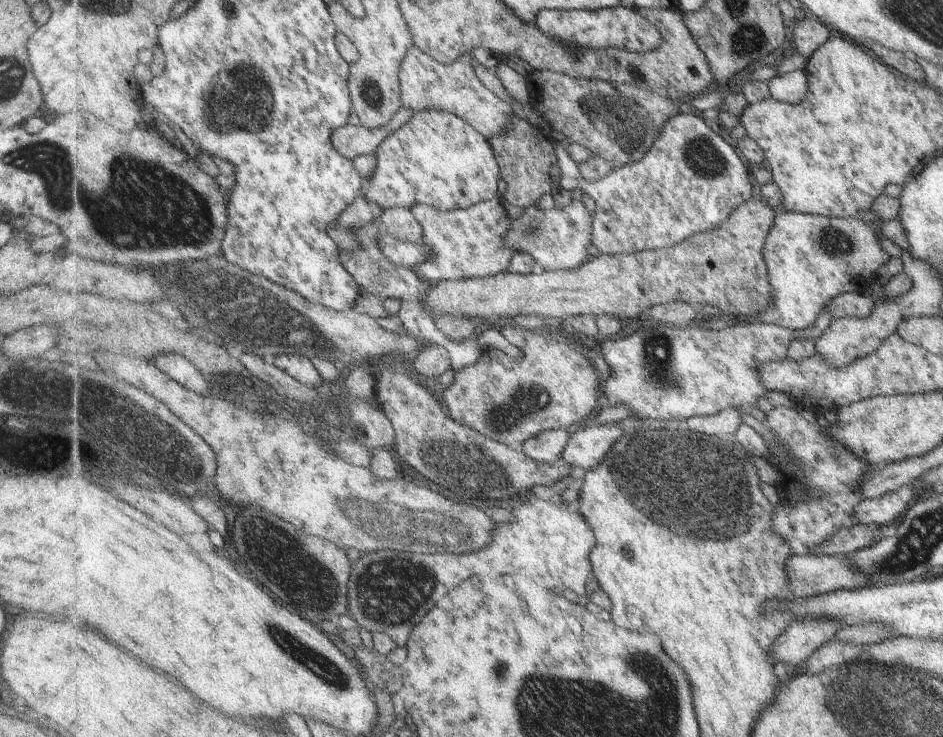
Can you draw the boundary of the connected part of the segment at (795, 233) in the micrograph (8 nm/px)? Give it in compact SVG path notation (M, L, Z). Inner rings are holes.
M795 211L779 212L778 217L773 218L773 224L770 226L771 230L767 234L766 240L764 241L763 248L763 258L767 266L767 272L769 275L769 282L771 284L772 292L770 293L770 299L772 304L768 307L767 311L760 313L756 319L763 323L770 323L773 325L779 325L780 327L788 328L789 330L803 330L803 328L809 328L813 322L815 322L815 317L825 302L833 300L833 296L837 296L839 292L854 292L854 293L865 293L869 292L869 284L871 278L875 276L877 268L887 260L887 254L877 246L877 238L873 236L873 232L869 228L869 224L863 224L859 220L855 220L855 217L838 219L837 217L824 217L819 215L810 215L807 213L796 213Z

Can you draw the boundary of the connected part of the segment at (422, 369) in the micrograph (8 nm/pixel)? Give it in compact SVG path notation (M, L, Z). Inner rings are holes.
M441 345L425 346L411 358L411 368L423 378L437 378L451 370L449 351Z

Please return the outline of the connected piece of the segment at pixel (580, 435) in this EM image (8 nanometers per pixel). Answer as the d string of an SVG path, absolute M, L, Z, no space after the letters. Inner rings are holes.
M615 424L585 426L583 430L571 432L563 458L575 468L596 469L625 434Z

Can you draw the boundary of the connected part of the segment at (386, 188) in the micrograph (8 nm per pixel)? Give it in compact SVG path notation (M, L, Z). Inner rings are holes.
M429 109L415 112L405 126L386 138L375 154L378 163L370 180L363 183L362 195L383 212L395 207L411 209L418 203L440 211L455 211L490 201L501 191L499 180L503 179L502 168L489 138L451 111Z

